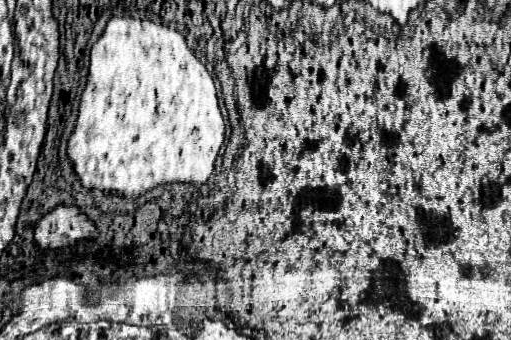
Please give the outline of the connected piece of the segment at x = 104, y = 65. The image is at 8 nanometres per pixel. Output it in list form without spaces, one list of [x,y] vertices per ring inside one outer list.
[[[111,17],[91,49],[87,83],[67,143],[67,155],[81,185],[125,199],[139,199],[147,191],[167,183],[203,185],[213,175],[223,141],[225,119],[219,109],[213,77],[189,49],[185,37],[177,29],[149,19]]]

